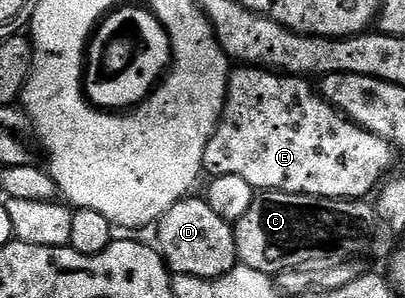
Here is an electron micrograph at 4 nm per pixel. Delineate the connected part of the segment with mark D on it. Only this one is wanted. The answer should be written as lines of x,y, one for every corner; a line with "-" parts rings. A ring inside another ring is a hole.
204,198
181,199
156,224
157,243
165,266
174,276
190,275
193,279
204,281
218,279
238,266
237,246
233,236
234,224
223,221
211,210

